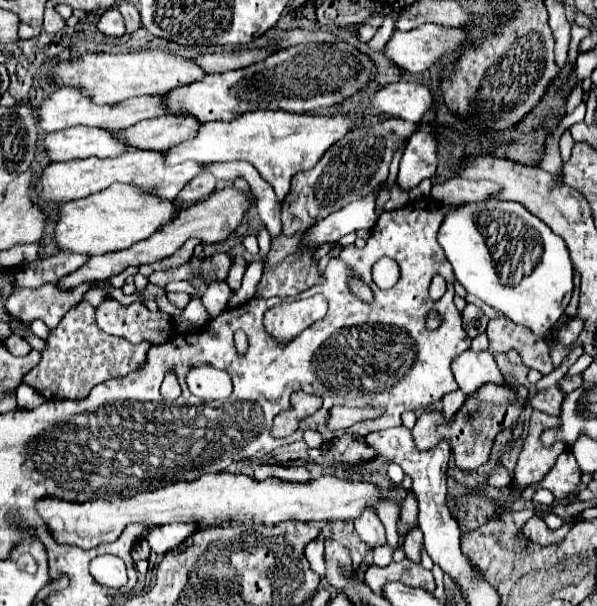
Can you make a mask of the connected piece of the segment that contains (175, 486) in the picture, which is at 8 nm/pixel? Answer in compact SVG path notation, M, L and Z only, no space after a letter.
M206 473L194 481L174 481L168 483L156 491L146 491L146 493L138 493L132 499L120 499L120 501L104 501L104 499L96 499L96 501L86 501L86 503L70 503L70 501L62 501L56 497L48 497L38 501L36 509L42 515L42 519L48 523L48 529L52 531L54 539L58 543L68 543L68 545L78 545L80 549L92 549L100 543L112 543L120 537L120 533L124 531L126 525L130 523L144 523L146 527L152 525L166 525L166 523L198 523L200 527L208 527L208 525L222 525L222 523L230 523L230 521L258 521L258 523L268 523L268 525L278 525L284 521L354 521L358 519L366 509L374 509L374 513L378 515L378 519L384 523L386 527L387 544L392 549L399 546L398 515L402 505L396 499L390 497L382 497L382 487L370 481L358 481L358 479L342 479L336 475L320 475L318 479L310 479L306 483L290 483L290 481L282 481L282 479L264 479L264 481L256 481L254 477L242 475L242 473Z

